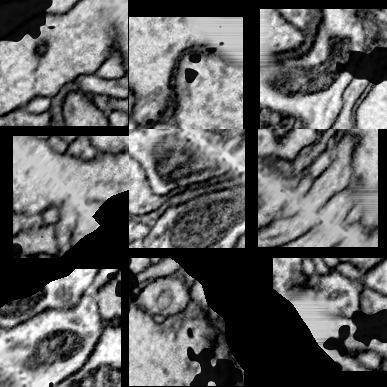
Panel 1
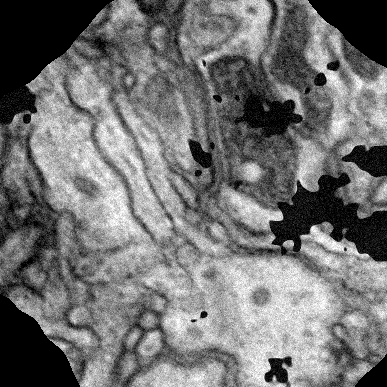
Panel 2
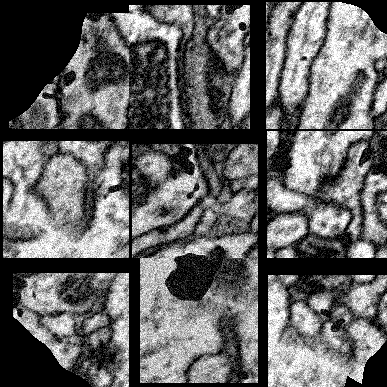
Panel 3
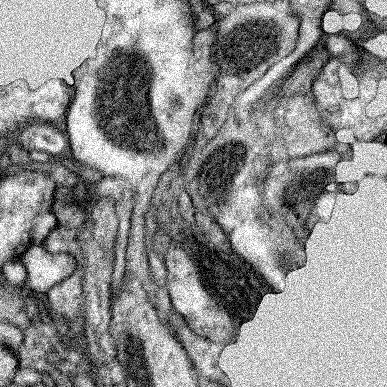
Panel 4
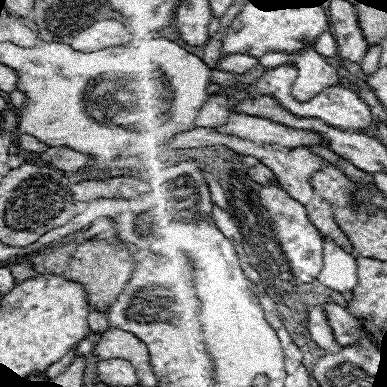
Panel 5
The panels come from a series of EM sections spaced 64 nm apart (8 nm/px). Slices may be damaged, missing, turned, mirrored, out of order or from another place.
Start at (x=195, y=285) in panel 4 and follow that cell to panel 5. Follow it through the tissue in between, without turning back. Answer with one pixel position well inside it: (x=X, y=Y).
(x=303, y=244)

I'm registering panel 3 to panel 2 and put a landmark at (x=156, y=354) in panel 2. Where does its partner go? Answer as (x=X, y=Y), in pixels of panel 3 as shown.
(x=298, y=326)

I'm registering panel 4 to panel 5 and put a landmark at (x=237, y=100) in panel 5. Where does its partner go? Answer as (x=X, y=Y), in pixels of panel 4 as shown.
(x=98, y=206)

